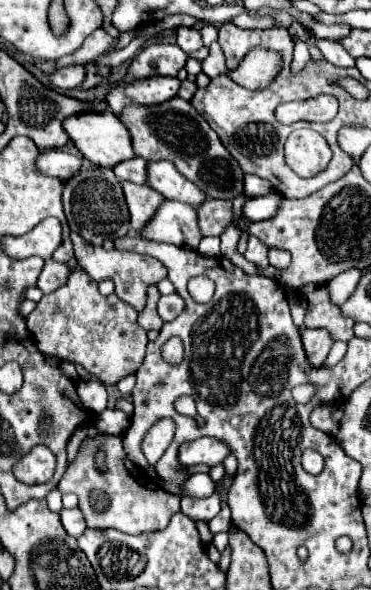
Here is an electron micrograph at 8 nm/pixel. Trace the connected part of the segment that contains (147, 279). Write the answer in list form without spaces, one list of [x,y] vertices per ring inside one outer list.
[[[83,243],[83,245],[75,247],[75,257],[93,281],[111,279],[115,283],[117,297],[121,297],[125,303],[135,307],[135,311],[139,311],[139,313],[145,309],[145,303],[147,303],[147,287],[153,283],[159,283],[167,277],[167,269],[161,267],[161,263],[157,263],[155,257],[139,255],[139,253],[131,253],[131,251],[119,251],[119,249],[105,251],[103,247],[93,247],[89,243]]]

